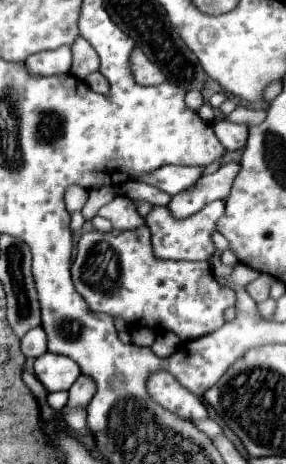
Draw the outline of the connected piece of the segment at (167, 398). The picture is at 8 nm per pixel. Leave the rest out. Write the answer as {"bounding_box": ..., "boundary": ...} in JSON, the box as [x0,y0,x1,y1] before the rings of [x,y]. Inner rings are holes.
{"bounding_box":[147,371,207,421],"boundary":[[[155,371],[149,375],[147,393],[155,403],[159,403],[161,407],[167,407],[167,411],[183,419],[189,419],[189,421],[207,419],[207,409],[203,407],[201,399],[195,397],[191,391],[187,391],[167,371]]]}

